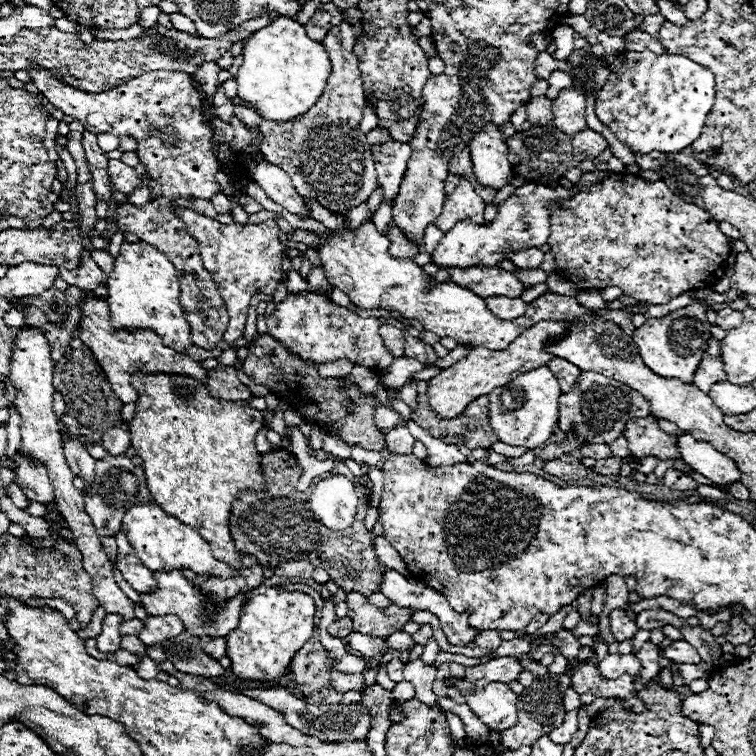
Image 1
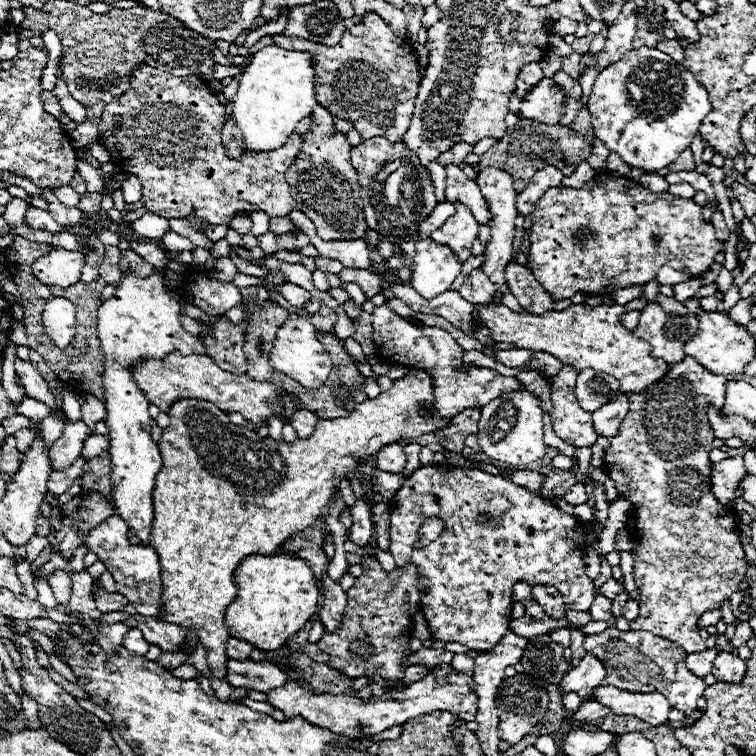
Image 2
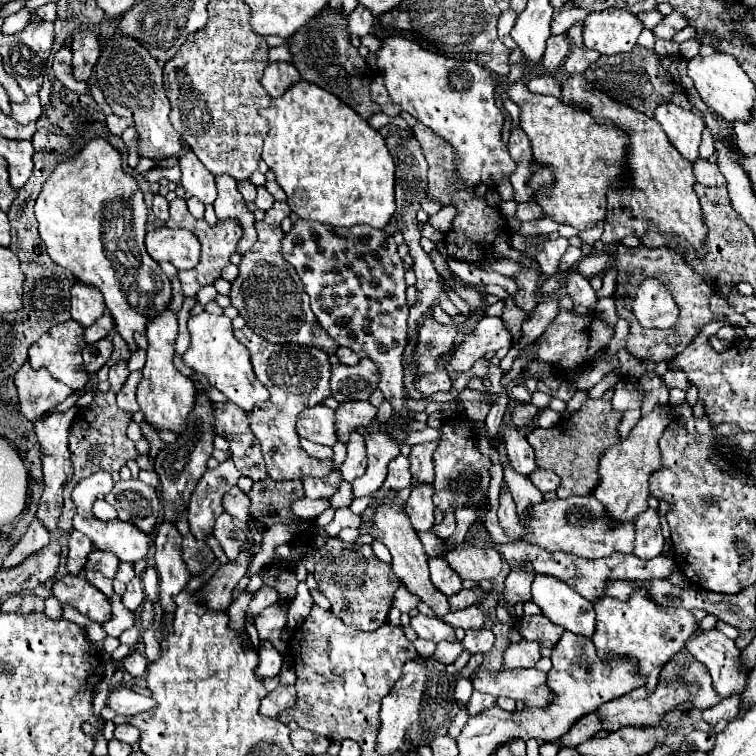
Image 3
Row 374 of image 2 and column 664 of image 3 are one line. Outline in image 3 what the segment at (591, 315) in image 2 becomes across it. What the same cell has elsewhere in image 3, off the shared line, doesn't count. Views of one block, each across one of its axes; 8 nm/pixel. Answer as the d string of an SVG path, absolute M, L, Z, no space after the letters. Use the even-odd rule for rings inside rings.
M644 588L636 590L628 602L602 598L594 604L594 608L596 608L596 634L592 636L592 642L596 646L598 658L602 660L634 658L638 662L638 674L646 678L644 688L648 690L648 694L654 692L662 666L684 648L684 640L698 626L690 610L686 608L662 610L648 598L648 590Z

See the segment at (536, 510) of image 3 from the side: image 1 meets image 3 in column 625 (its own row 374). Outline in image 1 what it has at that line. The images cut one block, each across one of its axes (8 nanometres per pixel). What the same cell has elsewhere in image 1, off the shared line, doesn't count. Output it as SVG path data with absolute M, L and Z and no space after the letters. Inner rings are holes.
M540 366L522 374L522 378L514 378L506 386L492 390L488 394L488 414L494 432L498 434L500 442L510 446L524 446L524 448L542 448L546 440L552 436L558 424L558 396L560 396L558 380L548 370L548 366Z

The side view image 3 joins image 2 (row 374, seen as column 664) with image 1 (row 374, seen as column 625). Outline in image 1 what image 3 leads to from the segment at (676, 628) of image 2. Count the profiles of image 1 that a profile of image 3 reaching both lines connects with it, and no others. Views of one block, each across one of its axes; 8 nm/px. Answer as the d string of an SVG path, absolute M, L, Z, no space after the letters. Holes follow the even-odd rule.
M716 338L708 340L708 350L694 374L694 384L702 390L708 392L712 384L726 380L724 364L722 364L722 352L720 352L720 342Z

